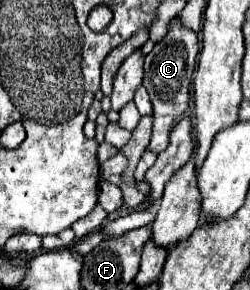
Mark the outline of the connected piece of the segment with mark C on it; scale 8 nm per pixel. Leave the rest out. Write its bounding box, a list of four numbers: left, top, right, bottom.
[144,17,200,153]

